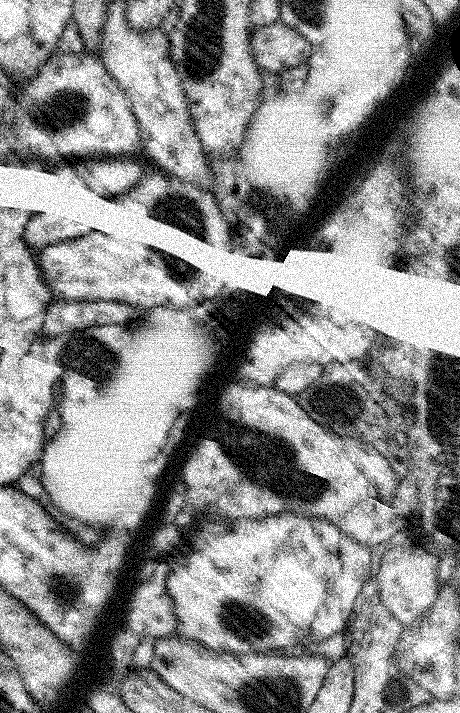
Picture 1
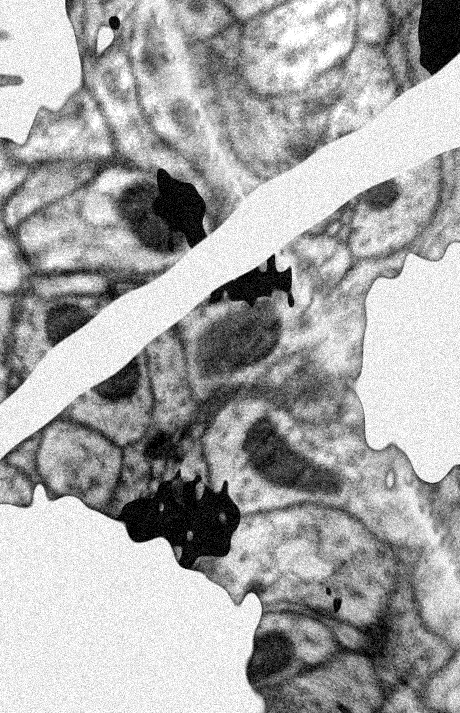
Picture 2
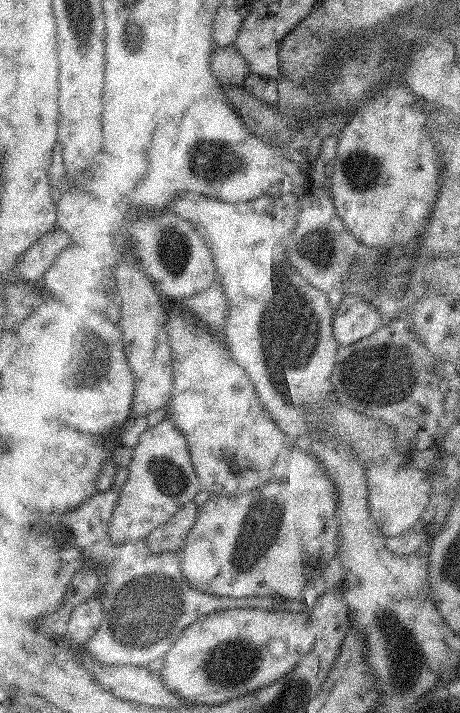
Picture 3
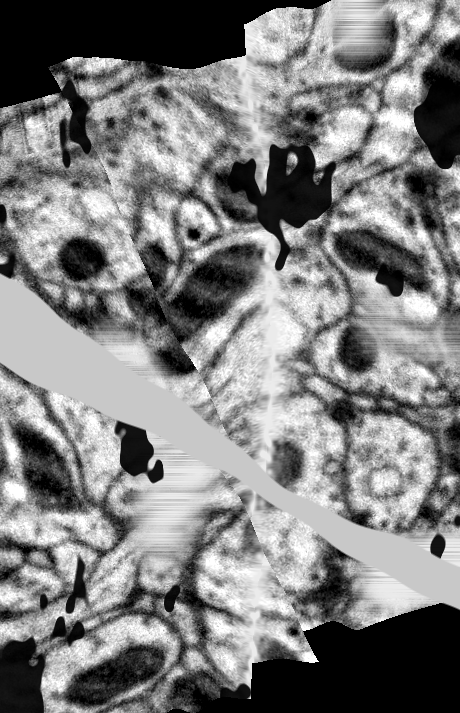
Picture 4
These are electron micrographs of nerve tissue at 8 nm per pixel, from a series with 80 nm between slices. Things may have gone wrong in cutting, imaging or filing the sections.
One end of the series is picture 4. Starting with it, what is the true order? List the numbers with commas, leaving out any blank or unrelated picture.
4, 3, 2, 1

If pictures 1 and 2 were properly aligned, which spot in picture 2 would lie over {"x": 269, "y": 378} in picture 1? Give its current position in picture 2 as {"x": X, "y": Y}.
{"x": 334, "y": 407}

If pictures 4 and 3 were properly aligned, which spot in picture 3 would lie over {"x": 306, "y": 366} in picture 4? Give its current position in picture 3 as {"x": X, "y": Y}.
{"x": 154, "y": 418}

